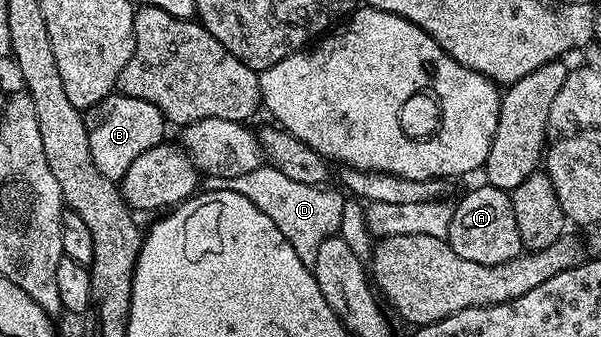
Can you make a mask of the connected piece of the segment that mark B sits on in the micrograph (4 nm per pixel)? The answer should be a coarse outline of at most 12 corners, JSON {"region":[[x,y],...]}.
{"region":[[110,94],[84,113],[99,174],[120,182],[166,139],[162,112]]}

